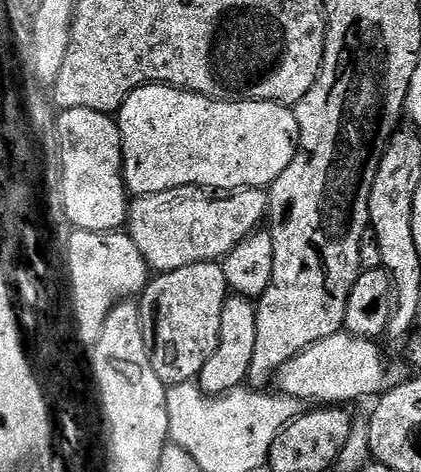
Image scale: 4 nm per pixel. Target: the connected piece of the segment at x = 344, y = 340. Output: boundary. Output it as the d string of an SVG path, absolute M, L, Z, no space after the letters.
M346 333L325 337L297 353L293 361L282 367L277 376L278 390L311 405L351 405L347 403L354 399L367 399L370 395L378 397L405 379L401 368L387 367L379 345L370 339L358 339L356 335Z

